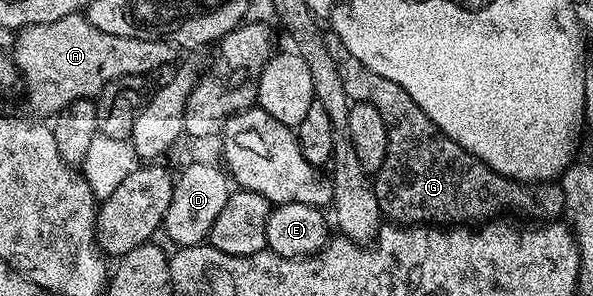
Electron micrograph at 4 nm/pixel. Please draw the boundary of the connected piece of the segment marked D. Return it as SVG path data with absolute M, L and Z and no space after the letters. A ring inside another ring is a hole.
M191 162L175 178L173 196L163 216L161 230L162 233L167 233L169 241L175 242L176 247L200 245L210 235L213 220L217 220L221 208L225 208L229 178L218 165L216 166L211 162Z

